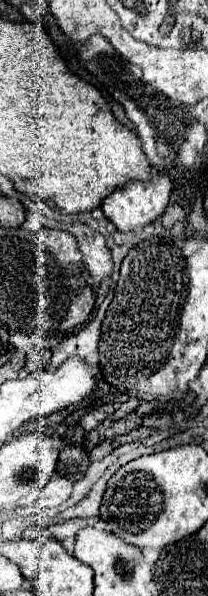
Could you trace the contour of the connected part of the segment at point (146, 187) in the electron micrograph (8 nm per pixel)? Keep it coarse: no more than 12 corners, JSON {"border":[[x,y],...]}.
{"border":[[171,180],[129,182],[101,208],[119,232],[165,214]]}

